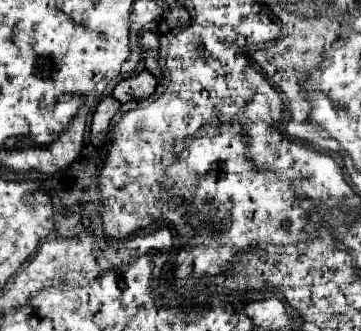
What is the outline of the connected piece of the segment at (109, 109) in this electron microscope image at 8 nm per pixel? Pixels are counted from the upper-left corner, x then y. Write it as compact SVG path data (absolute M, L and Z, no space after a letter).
M107 96L99 102L95 114L93 114L93 124L91 124L91 132L93 134L107 134L107 126L111 122L111 118L117 114L117 110L121 108L121 102L115 100L113 96Z

